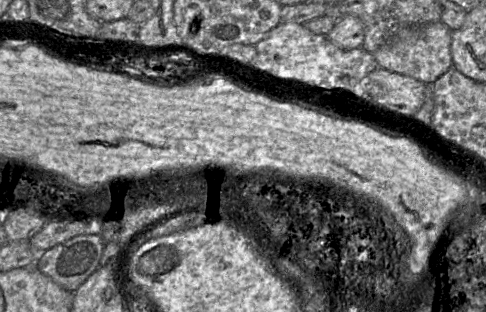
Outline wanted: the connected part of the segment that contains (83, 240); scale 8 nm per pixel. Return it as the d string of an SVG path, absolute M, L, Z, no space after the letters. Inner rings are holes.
M79 235L41 254L37 269L70 292L99 268L105 242L99 235Z

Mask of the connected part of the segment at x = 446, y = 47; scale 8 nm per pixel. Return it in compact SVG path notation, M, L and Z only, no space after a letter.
M442 21L410 25L394 34L373 53L373 56L377 64L384 69L410 76L426 85L432 85L453 66L451 33L452 31Z

